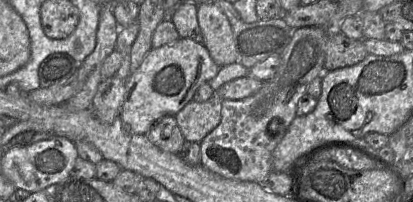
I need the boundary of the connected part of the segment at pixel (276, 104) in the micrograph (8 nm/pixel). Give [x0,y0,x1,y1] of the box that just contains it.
[199,26,329,183]

